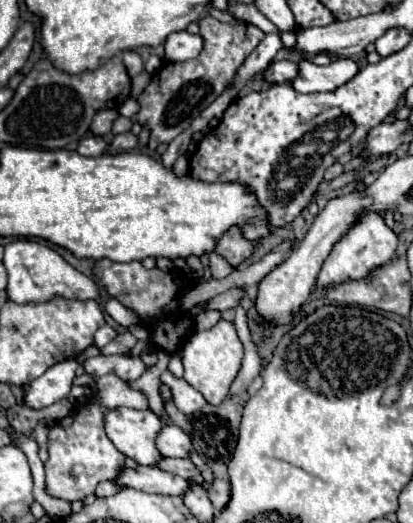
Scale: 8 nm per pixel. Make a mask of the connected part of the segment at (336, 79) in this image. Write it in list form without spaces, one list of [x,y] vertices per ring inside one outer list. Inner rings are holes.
[[[347,57],[335,59],[327,67],[319,67],[307,59],[303,59],[299,65],[301,65],[301,73],[293,79],[293,87],[299,93],[333,91],[345,85],[347,81],[351,81],[359,71],[359,65]]]

